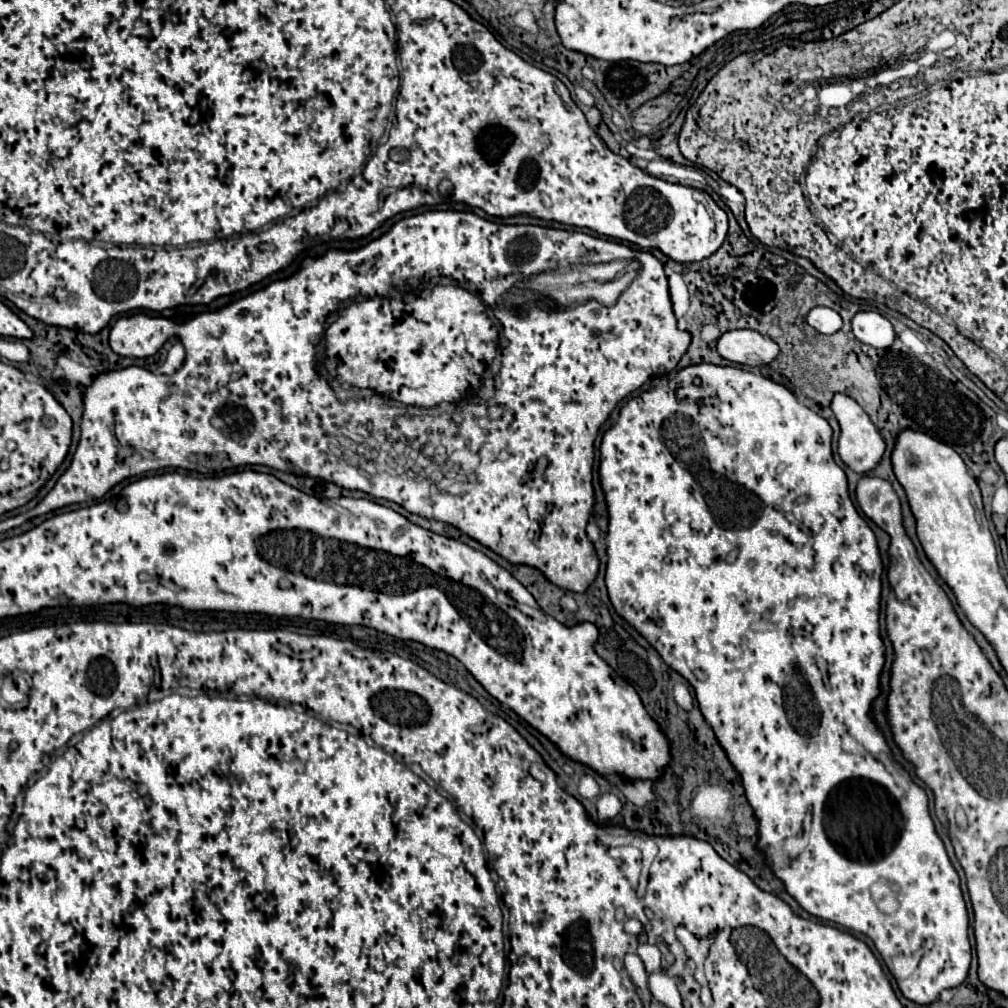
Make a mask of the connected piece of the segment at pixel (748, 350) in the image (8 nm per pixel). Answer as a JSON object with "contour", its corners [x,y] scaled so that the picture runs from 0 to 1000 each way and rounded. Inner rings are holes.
{"contour":[[[724,327],[712,335],[710,347],[716,355],[736,363],[756,363],[772,353],[772,341],[750,327]]]}

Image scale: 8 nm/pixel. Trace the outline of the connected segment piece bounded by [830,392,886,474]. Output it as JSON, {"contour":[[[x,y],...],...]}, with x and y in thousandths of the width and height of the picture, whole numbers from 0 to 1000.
{"contour":[[[829,389],[827,395],[825,395],[825,399],[823,399],[823,405],[825,405],[829,417],[833,419],[831,450],[833,450],[835,458],[837,458],[843,466],[847,466],[847,468],[851,468],[851,470],[857,470],[857,468],[865,466],[865,464],[873,458],[873,454],[875,454],[877,446],[879,446],[879,440],[877,440],[871,425],[863,419],[861,411],[853,405],[853,401],[851,401],[849,397],[845,397],[843,393],[839,393],[839,391]]]}

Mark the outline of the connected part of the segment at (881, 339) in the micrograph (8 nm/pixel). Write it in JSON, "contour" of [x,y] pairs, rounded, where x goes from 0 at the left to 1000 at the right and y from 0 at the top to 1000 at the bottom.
{"contour":[[[865,308],[849,310],[849,313],[845,315],[845,327],[853,339],[867,345],[881,345],[887,339],[885,321],[875,312]]]}

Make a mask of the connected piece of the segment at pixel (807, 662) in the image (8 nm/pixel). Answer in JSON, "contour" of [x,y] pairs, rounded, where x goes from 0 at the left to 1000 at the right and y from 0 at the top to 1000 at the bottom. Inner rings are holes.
{"contour":[[[688,361],[688,363],[681,363],[677,367],[671,369],[669,375],[665,375],[659,383],[655,385],[649,385],[649,387],[641,387],[637,389],[635,393],[623,397],[617,407],[615,407],[615,413],[611,417],[611,421],[607,425],[603,425],[597,433],[597,440],[595,440],[595,474],[597,474],[597,484],[601,488],[601,498],[603,498],[603,508],[605,508],[605,520],[603,520],[603,534],[601,534],[601,542],[603,542],[603,562],[601,562],[601,583],[603,583],[603,591],[605,591],[605,597],[609,601],[609,605],[623,617],[627,619],[641,635],[645,641],[651,643],[651,647],[657,651],[657,655],[667,663],[671,665],[673,669],[677,669],[687,681],[688,681],[688,687],[690,687],[690,694],[692,694],[692,700],[700,712],[700,716],[706,720],[714,740],[720,744],[722,748],[722,754],[728,758],[728,762],[734,766],[736,770],[736,778],[738,778],[738,784],[740,784],[740,792],[744,796],[744,800],[748,802],[748,808],[752,812],[752,825],[754,825],[754,835],[752,839],[758,839],[758,841],[766,841],[770,839],[772,835],[784,831],[786,827],[796,827],[796,815],[798,815],[798,810],[800,810],[800,804],[802,800],[806,802],[806,827],[804,827],[804,835],[802,839],[796,843],[796,847],[792,849],[784,849],[784,855],[782,859],[774,859],[774,863],[770,863],[770,869],[780,877],[780,883],[792,893],[792,897],[806,909],[810,911],[815,911],[815,913],[821,913],[821,915],[829,915],[829,917],[835,917],[847,925],[855,925],[859,927],[869,942],[875,946],[879,958],[883,960],[883,964],[889,968],[889,974],[891,974],[891,980],[893,984],[909,994],[909,996],[925,996],[931,986],[937,982],[937,980],[946,980],[946,978],[952,978],[956,974],[956,970],[960,968],[960,960],[962,960],[962,954],[964,954],[964,948],[962,948],[962,935],[960,935],[960,907],[958,907],[958,897],[956,897],[956,891],[954,891],[954,883],[952,883],[952,871],[948,867],[948,863],[944,861],[942,853],[940,853],[940,847],[937,843],[937,837],[935,833],[931,831],[931,827],[927,825],[927,815],[923,812],[923,806],[921,806],[921,792],[919,792],[919,786],[909,780],[903,770],[885,756],[883,752],[883,742],[881,738],[877,736],[879,732],[875,730],[875,726],[869,722],[869,718],[865,716],[865,712],[861,710],[861,704],[863,704],[863,698],[865,698],[865,692],[869,692],[871,688],[871,671],[873,671],[873,665],[877,661],[877,639],[875,639],[875,633],[873,633],[873,619],[871,619],[871,607],[873,607],[873,587],[875,587],[875,556],[873,556],[873,550],[871,550],[871,542],[869,542],[869,534],[867,534],[867,528],[863,526],[863,522],[853,514],[853,510],[849,508],[843,492],[841,492],[841,478],[839,478],[839,470],[837,466],[827,458],[827,452],[825,452],[825,444],[823,444],[823,437],[825,437],[825,425],[823,421],[810,409],[806,409],[804,405],[800,405],[798,401],[794,401],[788,391],[766,379],[764,375],[758,375],[756,371],[748,371],[748,369],[742,369],[742,367],[736,367],[736,365],[728,365],[728,363],[713,363],[708,361]],[[871,873],[881,873],[881,875],[889,875],[893,879],[893,899],[887,907],[875,907],[871,905],[867,893],[863,891],[861,887],[861,881],[871,875]]]}

